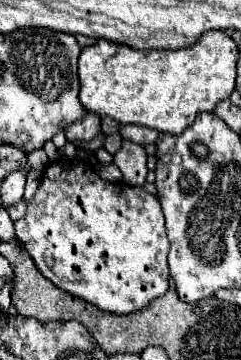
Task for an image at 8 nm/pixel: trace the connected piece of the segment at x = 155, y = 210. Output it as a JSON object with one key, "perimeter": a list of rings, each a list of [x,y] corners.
{"perimeter":[[[60,159],[60,161],[54,161],[46,167],[44,175],[42,175],[42,183],[34,195],[32,201],[28,201],[28,211],[22,219],[16,221],[16,237],[18,241],[26,247],[26,251],[30,253],[32,261],[36,263],[38,271],[50,279],[56,287],[60,287],[62,291],[68,291],[70,295],[76,295],[88,303],[94,303],[96,307],[100,307],[102,311],[108,311],[108,313],[116,313],[116,315],[126,315],[126,313],[134,313],[142,307],[146,307],[152,299],[164,295],[170,287],[168,283],[168,237],[166,237],[166,227],[164,227],[164,215],[162,215],[162,207],[160,207],[160,201],[156,195],[150,195],[144,191],[144,187],[132,187],[132,185],[126,185],[126,183],[110,183],[110,181],[104,181],[96,169],[90,165],[90,163],[84,163],[80,159]]]}

